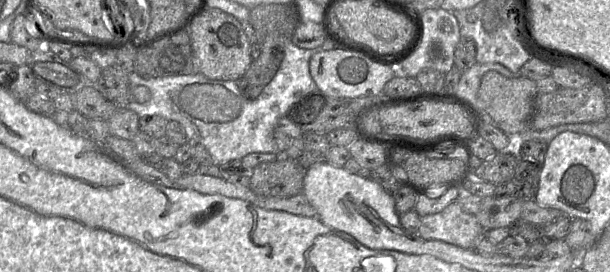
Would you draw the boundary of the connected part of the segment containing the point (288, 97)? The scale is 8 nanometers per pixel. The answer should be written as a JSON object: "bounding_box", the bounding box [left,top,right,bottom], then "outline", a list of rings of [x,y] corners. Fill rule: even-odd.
{"bounding_box":[127,42,320,165],"outline":[[[289,42],[289,43],[287,44],[287,46],[285,47],[284,58],[283,58],[283,60],[282,60],[282,62],[281,62],[281,65],[280,65],[280,67],[279,67],[279,69],[278,69],[276,75],[275,75],[274,78],[263,88],[261,94],[260,94],[259,97],[258,97],[257,99],[255,99],[255,100],[249,100],[249,99],[245,98],[245,97],[242,95],[242,93],[240,92],[240,90],[239,90],[239,88],[238,88],[238,86],[237,86],[237,84],[236,84],[235,81],[214,80],[214,79],[210,79],[210,78],[204,76],[204,75],[201,74],[201,73],[197,73],[197,74],[195,74],[195,75],[163,76],[163,77],[155,77],[155,78],[143,78],[143,77],[141,77],[140,75],[138,75],[136,72],[132,72],[131,74],[129,74],[130,92],[131,92],[131,86],[145,86],[145,87],[147,87],[147,88],[151,91],[151,99],[150,99],[147,103],[144,103],[144,104],[140,104],[140,103],[137,103],[137,102],[135,102],[135,101],[132,101],[132,102],[128,105],[127,108],[128,108],[128,109],[131,109],[132,111],[134,111],[139,117],[158,115],[158,116],[161,116],[161,117],[165,118],[167,121],[172,121],[172,120],[173,120],[173,121],[177,121],[178,123],[180,123],[180,124],[184,127],[184,129],[185,129],[185,131],[186,131],[188,137],[191,138],[192,140],[194,140],[194,145],[196,145],[196,144],[201,144],[201,145],[203,145],[203,146],[209,151],[209,153],[210,153],[210,155],[211,155],[211,157],[212,157],[212,159],[213,159],[213,164],[215,164],[215,165],[221,165],[221,164],[226,163],[226,162],[229,162],[229,161],[231,161],[231,160],[241,160],[244,156],[246,156],[246,155],[248,155],[248,154],[250,154],[250,153],[275,153],[275,154],[279,154],[279,155],[284,155],[284,154],[280,154],[280,153],[278,152],[278,148],[277,148],[277,146],[276,146],[276,144],[275,144],[275,142],[274,142],[274,140],[273,140],[273,132],[274,132],[274,130],[275,130],[275,125],[276,125],[277,121],[278,121],[281,117],[286,116],[287,112],[289,111],[289,109],[291,108],[291,106],[292,106],[294,103],[296,103],[298,100],[300,100],[300,99],[301,99],[303,96],[305,96],[306,94],[308,94],[308,93],[310,93],[310,92],[312,92],[312,91],[314,91],[314,90],[317,89],[316,83],[315,83],[314,80],[312,79],[311,74],[310,74],[310,71],[309,71],[309,61],[310,61],[310,58],[314,55],[314,53],[316,53],[316,52],[319,51],[319,50],[320,50],[320,49],[302,49],[302,48],[297,47],[293,42]]]}

